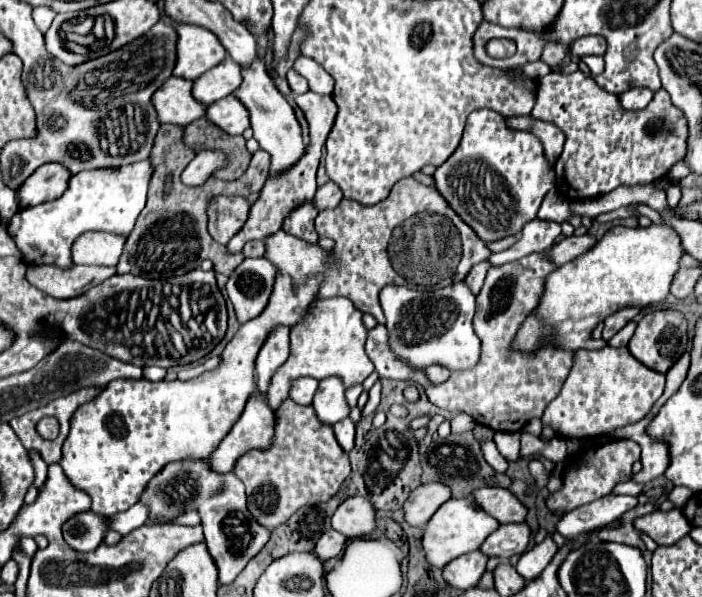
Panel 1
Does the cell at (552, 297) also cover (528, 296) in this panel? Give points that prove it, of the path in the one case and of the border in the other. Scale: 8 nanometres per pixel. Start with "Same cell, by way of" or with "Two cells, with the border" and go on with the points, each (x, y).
Two cells, with the border (558, 267), (554, 272), (548, 273), (541, 303), (522, 323), (513, 342), (515, 349)

